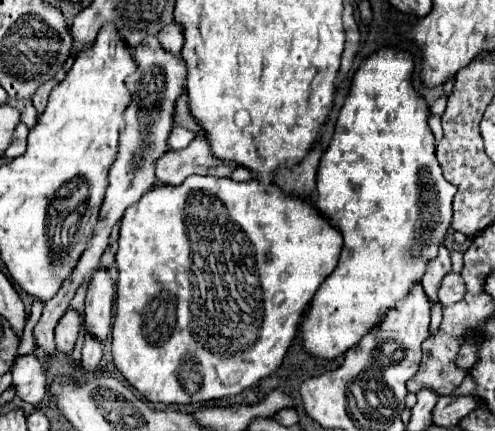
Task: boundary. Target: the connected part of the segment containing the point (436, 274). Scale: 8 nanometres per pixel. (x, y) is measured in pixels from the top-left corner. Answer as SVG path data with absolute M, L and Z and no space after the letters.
M446 246L440 248L438 252L438 258L432 260L432 264L428 264L428 270L422 278L422 288L428 296L428 300L432 304L438 304L438 290L440 290L440 284L442 284L442 278L452 270L452 260L450 260L450 254L446 250Z

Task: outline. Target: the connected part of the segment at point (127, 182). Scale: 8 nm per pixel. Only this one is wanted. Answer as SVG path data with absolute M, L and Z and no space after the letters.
M148 36L148 40L144 40L144 44L140 44L134 50L134 60L136 60L138 68L132 76L126 78L126 88L132 94L132 102L124 112L126 130L120 136L120 144L122 144L124 150L118 150L116 162L110 168L108 188L106 188L106 196L104 196L104 202L102 202L102 208L100 208L100 220L98 220L98 226L94 230L92 246L90 246L90 250L86 250L82 254L76 270L62 284L60 292L48 304L44 304L40 322L34 326L34 344L36 344L34 354L42 362L46 362L50 356L56 354L52 332L54 332L58 320L62 318L62 314L68 310L68 304L74 298L82 280L98 268L100 256L104 254L104 250L108 246L108 236L110 236L114 224L120 222L120 218L122 218L122 214L128 206L136 204L142 198L144 192L148 192L150 188L156 186L154 184L156 182L154 162L168 152L168 136L170 136L170 130L174 126L174 122L172 122L174 108L176 108L176 100L178 100L178 96L182 94L182 88L184 88L186 68L182 64L180 56L168 56L168 52L162 52L160 44L156 44L156 36Z

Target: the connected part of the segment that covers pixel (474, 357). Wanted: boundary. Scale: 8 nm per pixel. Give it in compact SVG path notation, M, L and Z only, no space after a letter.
M464 344L458 354L458 366L470 370L476 362L478 362L478 348L474 348L472 344Z

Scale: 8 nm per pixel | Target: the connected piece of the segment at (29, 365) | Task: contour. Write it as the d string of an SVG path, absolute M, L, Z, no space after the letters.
M34 354L18 358L12 370L12 386L22 402L38 404L46 394L46 368Z

